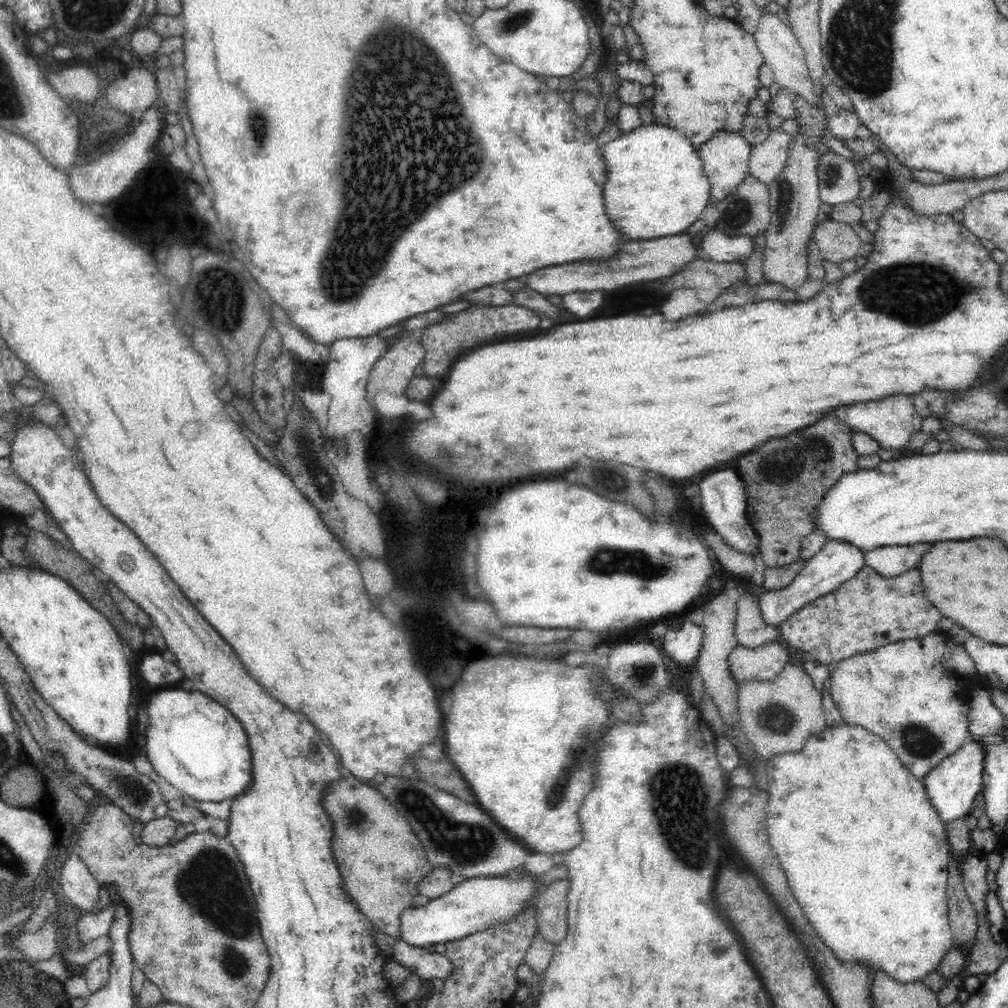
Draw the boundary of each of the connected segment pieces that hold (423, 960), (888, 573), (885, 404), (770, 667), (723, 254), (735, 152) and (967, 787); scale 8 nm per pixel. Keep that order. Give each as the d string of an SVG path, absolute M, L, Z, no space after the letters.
M375 932L378 937L378 949L385 957L392 957L396 962L409 968L420 980L448 980L456 966L441 953L429 953L424 948L416 948L403 939L392 940L387 935Z
M885 546L864 555L863 566L882 578L896 578L912 570L930 546Z
M900 392L892 394L892 396L878 398L878 400L866 400L866 402L836 406L836 412L832 412L832 414L847 424L854 432L868 434L880 444L881 449L888 450L906 447L910 437L921 432L923 419L914 409L912 400Z
M776 639L763 642L757 647L738 644L731 652L728 663L736 684L744 681L770 681L790 665L790 652Z
M716 228L710 231L702 240L700 246L704 258L715 260L718 263L742 263L742 260L750 258L754 254L754 250L756 250L754 237L744 235L730 238Z
M741 131L715 132L698 150L702 166L710 181L710 200L726 198L749 175L752 145L746 141Z
M970 738L960 747L960 750L948 756L948 758L944 758L922 780L930 803L934 805L934 809L938 811L942 821L948 823L969 814L977 794L980 794L983 789L984 762L986 762L984 747L974 738Z

